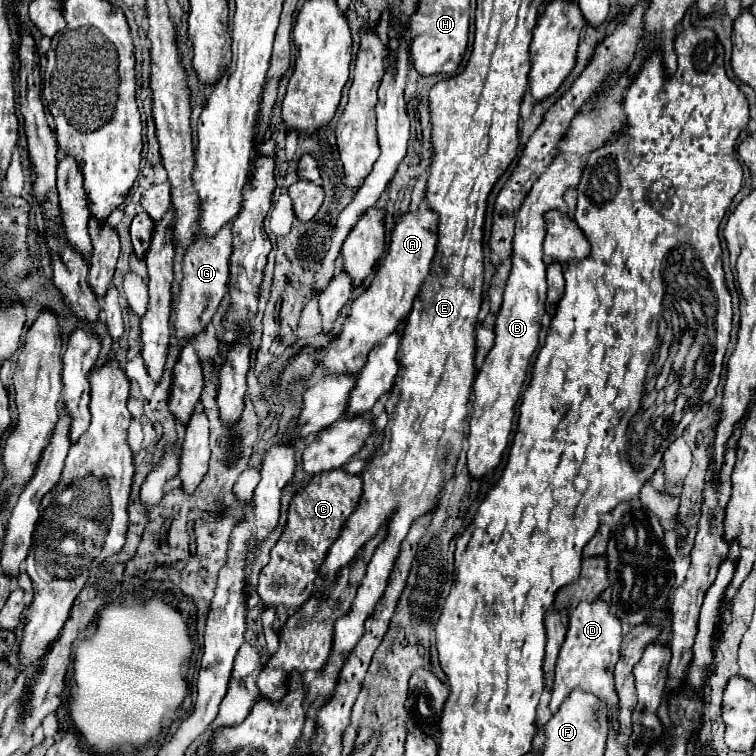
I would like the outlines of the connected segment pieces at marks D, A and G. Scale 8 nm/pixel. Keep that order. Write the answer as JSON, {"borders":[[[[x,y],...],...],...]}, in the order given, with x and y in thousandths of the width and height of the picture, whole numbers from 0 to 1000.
{"borders":[[[[786,794],[786,796],[767,796],[757,810],[754,810],[754,825],[749,836],[749,847],[741,857],[738,876],[735,876],[735,889],[733,889],[733,907],[730,907],[730,926],[728,926],[728,939],[730,944],[746,923],[759,913],[770,910],[772,915],[786,918],[794,929],[799,929],[807,939],[815,937],[817,921],[812,913],[812,894],[810,886],[815,881],[815,873],[820,868],[820,820],[810,810],[810,802],[802,799],[799,794]]],[[[556,267],[550,280],[540,278],[537,283],[529,286],[516,310],[513,336],[505,344],[505,352],[497,357],[489,381],[466,399],[463,415],[455,423],[450,444],[442,447],[426,466],[415,466],[413,460],[394,466],[370,497],[373,513],[381,513],[381,508],[386,508],[389,503],[413,497],[413,489],[418,489],[418,484],[423,481],[431,481],[434,492],[439,495],[476,492],[476,487],[484,481],[487,466],[500,452],[505,452],[505,447],[521,442],[534,429],[534,421],[545,407],[545,397],[550,394],[556,378],[566,365],[566,354],[577,328],[577,291],[579,291],[577,280],[571,280],[571,275],[566,275],[563,267]]],[[[299,296],[283,315],[265,312],[259,320],[246,331],[241,344],[241,373],[238,373],[238,389],[233,397],[233,423],[230,423],[230,444],[241,452],[249,450],[275,434],[280,426],[280,418],[286,415],[291,399],[299,392],[299,376],[302,376],[302,344],[307,336],[307,307],[304,296]]]]}

